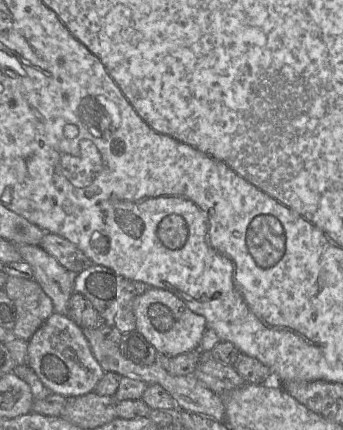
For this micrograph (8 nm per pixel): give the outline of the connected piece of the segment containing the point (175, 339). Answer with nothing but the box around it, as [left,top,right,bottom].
[133,287,207,356]

